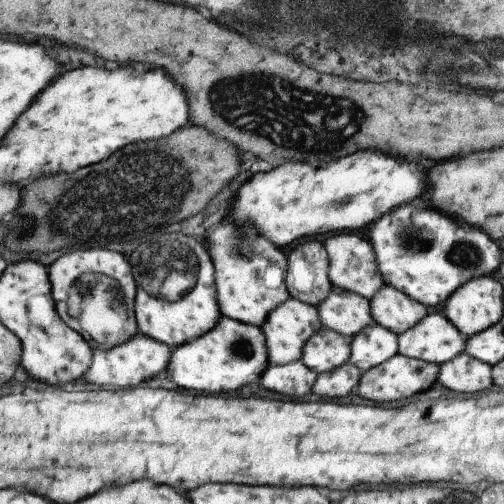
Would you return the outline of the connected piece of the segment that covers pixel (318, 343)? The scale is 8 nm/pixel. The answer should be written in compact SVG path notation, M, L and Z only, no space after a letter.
M328 327L322 328L307 340L301 361L318 375L334 371L349 362L351 339Z

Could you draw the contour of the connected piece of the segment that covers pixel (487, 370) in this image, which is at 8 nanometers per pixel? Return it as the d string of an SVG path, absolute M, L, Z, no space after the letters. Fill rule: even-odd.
M466 352L439 367L438 383L456 392L482 392L494 384L492 366Z

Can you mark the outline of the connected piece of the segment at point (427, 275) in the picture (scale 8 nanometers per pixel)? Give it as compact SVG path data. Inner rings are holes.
M414 204L396 208L394 222L392 222L390 214L382 216L370 232L370 242L374 247L377 265L385 284L400 289L430 309L444 304L457 288L469 280L486 275L496 276L503 259L501 248L498 248L496 242L492 242L482 230L472 228L470 224L460 224L458 220L444 216L442 212L424 210Z

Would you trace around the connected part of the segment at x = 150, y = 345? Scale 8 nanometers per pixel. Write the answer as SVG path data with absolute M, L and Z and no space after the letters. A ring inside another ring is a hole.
M142 333L133 336L128 342L112 347L110 350L93 349L93 359L90 368L83 375L88 382L98 386L116 386L130 388L144 380L156 378L160 374L168 374L173 349L167 344L158 342Z

